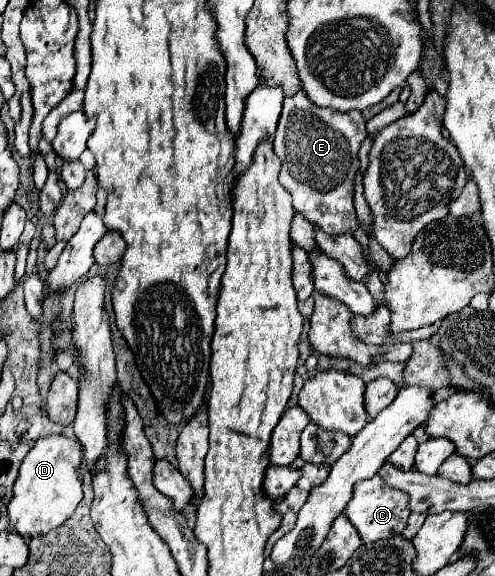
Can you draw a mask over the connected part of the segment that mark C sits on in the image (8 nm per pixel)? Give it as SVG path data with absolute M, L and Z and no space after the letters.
M376 474L374 478L360 480L358 484L354 484L354 496L348 502L344 514L358 530L362 542L368 544L374 540L388 540L390 536L402 534L402 530L406 528L406 520L410 516L408 500L410 496L406 496L406 492L398 492L396 488L386 486L384 480Z

